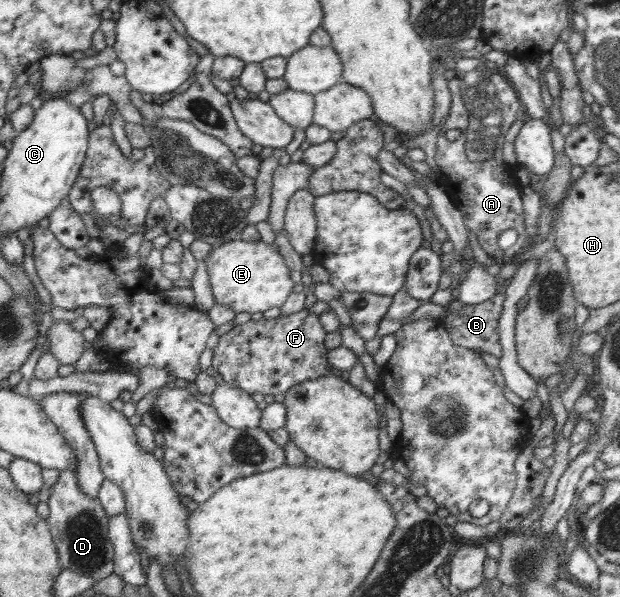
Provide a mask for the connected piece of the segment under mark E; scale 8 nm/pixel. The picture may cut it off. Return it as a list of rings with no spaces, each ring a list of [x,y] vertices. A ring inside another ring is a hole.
[[[241,238],[227,241],[205,258],[209,269],[211,292],[215,302],[227,305],[238,312],[265,312],[275,306],[280,307],[293,293],[295,283],[289,277],[289,267],[277,248],[262,240],[247,242]]]

